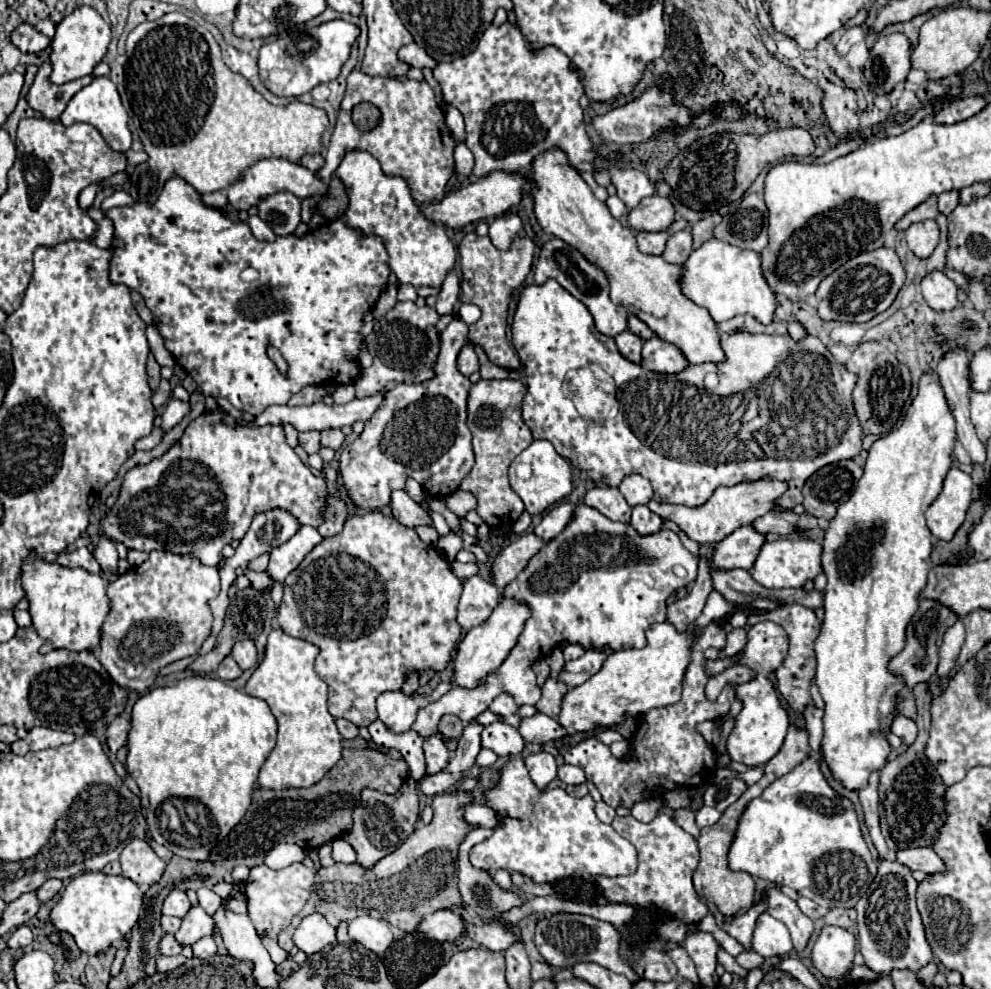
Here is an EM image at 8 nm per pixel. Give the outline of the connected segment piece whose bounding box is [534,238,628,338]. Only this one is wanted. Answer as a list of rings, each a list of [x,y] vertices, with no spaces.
[[[552,238],[542,246],[540,258],[538,258],[538,264],[536,264],[536,270],[534,270],[536,284],[544,284],[550,278],[554,278],[562,288],[566,288],[574,298],[578,298],[590,310],[590,314],[594,316],[598,332],[614,338],[616,334],[620,334],[628,328],[628,310],[624,306],[612,304],[610,282],[608,282],[606,274],[598,266],[588,262],[576,248],[568,246],[560,238]]]

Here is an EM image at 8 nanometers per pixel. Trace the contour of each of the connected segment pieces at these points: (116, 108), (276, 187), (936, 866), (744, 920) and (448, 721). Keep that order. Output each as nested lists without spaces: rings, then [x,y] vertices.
[[[94,78],[88,86],[84,86],[66,106],[64,114],[60,116],[60,122],[64,126],[72,126],[76,122],[86,122],[92,124],[94,128],[98,128],[102,132],[102,136],[108,140],[108,144],[116,150],[116,152],[126,152],[132,144],[132,134],[128,130],[128,114],[122,106],[120,94],[116,90],[116,84],[110,78]]]
[[[266,158],[266,160],[260,160],[256,164],[252,164],[228,190],[228,202],[238,210],[238,212],[246,212],[248,208],[256,206],[260,200],[272,196],[272,194],[278,194],[278,192],[292,192],[294,196],[300,196],[300,198],[310,198],[310,196],[316,196],[316,194],[324,194],[326,192],[326,184],[316,178],[314,172],[306,170],[304,166],[300,164],[292,164],[284,158]]]
[[[908,848],[908,850],[900,850],[896,854],[896,858],[904,866],[908,866],[910,870],[922,870],[926,874],[946,872],[944,860],[932,848]]]
[[[764,896],[760,898],[758,904],[754,904],[746,914],[742,916],[734,916],[732,920],[724,920],[720,924],[720,928],[724,932],[728,932],[732,938],[736,938],[746,950],[752,948],[752,928],[756,924],[756,918],[766,910],[766,904],[764,904]]]
[[[444,714],[440,724],[438,724],[438,732],[444,736],[444,738],[450,738],[450,740],[458,740],[462,736],[462,720],[454,714]]]

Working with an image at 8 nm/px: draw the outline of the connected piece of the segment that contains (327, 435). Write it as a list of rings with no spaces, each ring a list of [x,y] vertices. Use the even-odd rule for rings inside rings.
[[[328,430],[328,432],[322,432],[322,446],[328,446],[332,450],[338,450],[344,442],[344,434],[340,430]]]

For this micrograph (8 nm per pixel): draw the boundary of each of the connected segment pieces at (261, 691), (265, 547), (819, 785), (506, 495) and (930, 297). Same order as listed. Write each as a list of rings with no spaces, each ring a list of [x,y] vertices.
[[[278,626],[268,634],[264,660],[246,682],[246,692],[250,696],[264,700],[278,720],[278,742],[272,754],[266,758],[264,766],[260,768],[260,776],[258,776],[260,788],[284,790],[284,788],[304,788],[308,784],[316,784],[342,758],[342,736],[336,728],[334,718],[328,712],[328,684],[314,670],[314,660],[318,652],[320,648],[316,644],[292,638]]]
[[[274,508],[274,510],[266,510],[266,512],[260,512],[260,514],[256,514],[254,516],[254,520],[252,520],[252,526],[250,526],[250,530],[246,532],[246,536],[242,538],[242,542],[240,542],[240,546],[236,548],[236,552],[234,552],[234,556],[232,558],[228,558],[228,560],[222,560],[220,564],[218,564],[218,568],[220,568],[220,576],[222,576],[222,592],[220,592],[220,596],[218,598],[212,599],[209,604],[210,608],[214,608],[214,624],[212,624],[212,632],[210,632],[210,636],[206,638],[206,642],[202,644],[202,650],[200,650],[200,654],[204,654],[204,652],[210,652],[212,648],[214,648],[214,644],[216,644],[216,636],[220,634],[220,628],[222,628],[222,622],[224,622],[224,614],[226,614],[226,608],[228,608],[230,604],[230,598],[228,597],[228,590],[230,588],[230,584],[234,582],[234,578],[236,578],[236,574],[234,574],[234,570],[236,568],[240,568],[240,566],[248,566],[248,562],[250,560],[254,560],[256,556],[260,556],[260,554],[264,554],[264,552],[270,552],[274,546],[280,546],[280,544],[284,544],[286,540],[290,540],[296,532],[298,532],[298,528],[300,528],[300,522],[288,512],[288,510],[282,510],[282,508]]]
[[[816,706],[804,710],[810,756],[746,806],[728,862],[732,870],[790,886],[824,908],[854,908],[876,876],[876,862],[862,836],[854,804],[840,796],[820,770],[822,714]]]
[[[480,380],[472,384],[468,396],[468,428],[474,436],[476,466],[462,480],[460,490],[466,490],[478,500],[478,516],[490,528],[510,526],[524,512],[522,500],[508,484],[510,462],[534,442],[528,426],[520,418],[520,406],[526,396],[526,386],[520,380]]]
[[[938,270],[930,272],[922,280],[922,296],[928,302],[928,306],[936,312],[948,312],[958,306],[956,290],[956,284]]]

